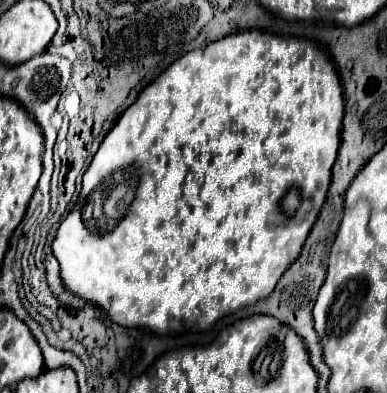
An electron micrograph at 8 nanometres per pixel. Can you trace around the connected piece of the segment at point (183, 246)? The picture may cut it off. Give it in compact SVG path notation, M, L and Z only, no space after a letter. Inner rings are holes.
M243 30L211 42L205 48L187 52L161 76L157 76L123 112L113 130L103 138L89 168L85 170L77 204L61 222L51 246L61 264L61 280L65 288L93 304L99 304L109 312L111 320L121 326L149 328L159 334L181 332L189 326L211 328L223 314L231 314L247 308L247 304L251 306L259 300L265 300L273 292L285 268L289 268L289 264L299 256L303 242L325 202L331 182L331 168L337 160L337 148L341 144L343 116L345 102L337 70L323 46L313 40L277 36L263 30ZM293 188L299 196L299 206L293 214L287 214L283 210L283 200Z

